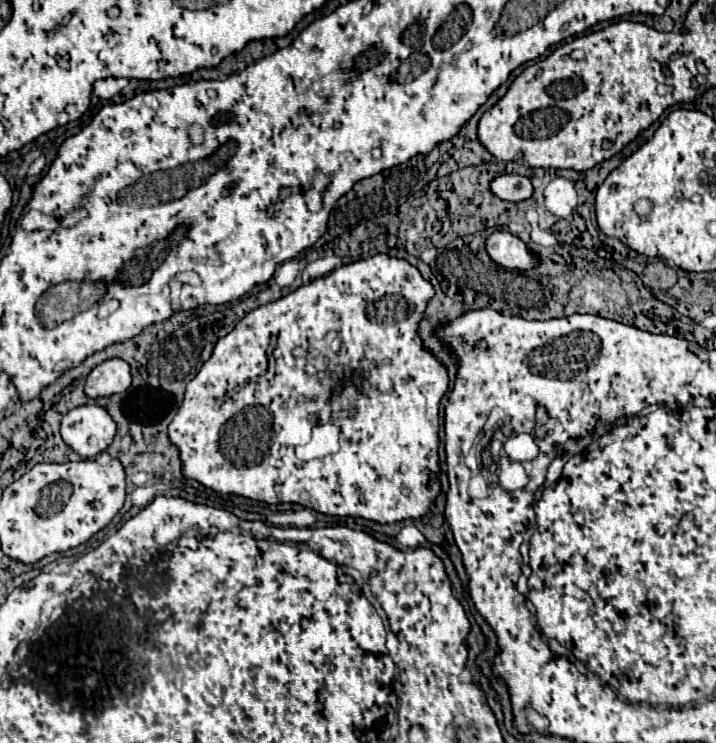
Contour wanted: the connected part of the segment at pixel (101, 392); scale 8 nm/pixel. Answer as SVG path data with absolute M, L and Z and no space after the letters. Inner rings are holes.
M110 358L98 364L86 378L86 394L90 398L112 396L124 392L132 384L132 374L128 362L122 358Z

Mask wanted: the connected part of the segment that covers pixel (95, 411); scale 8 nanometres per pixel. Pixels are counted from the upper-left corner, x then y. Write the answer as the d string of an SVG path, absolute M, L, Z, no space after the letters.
M84 404L72 408L62 418L60 434L74 452L84 458L94 458L110 446L116 434L116 424L106 408L96 404Z

